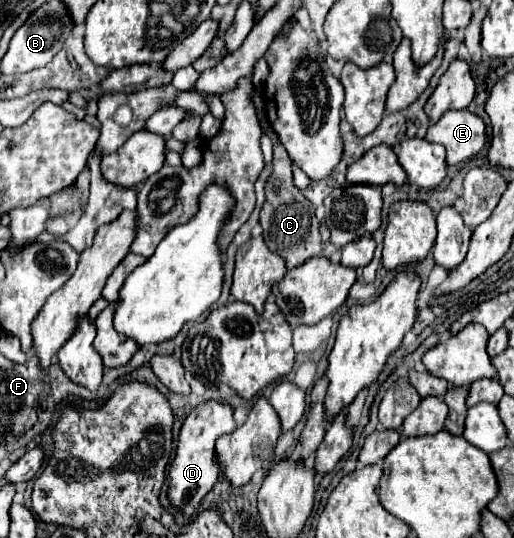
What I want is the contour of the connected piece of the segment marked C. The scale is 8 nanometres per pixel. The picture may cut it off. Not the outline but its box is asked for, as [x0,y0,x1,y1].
[260,147,322,269]

